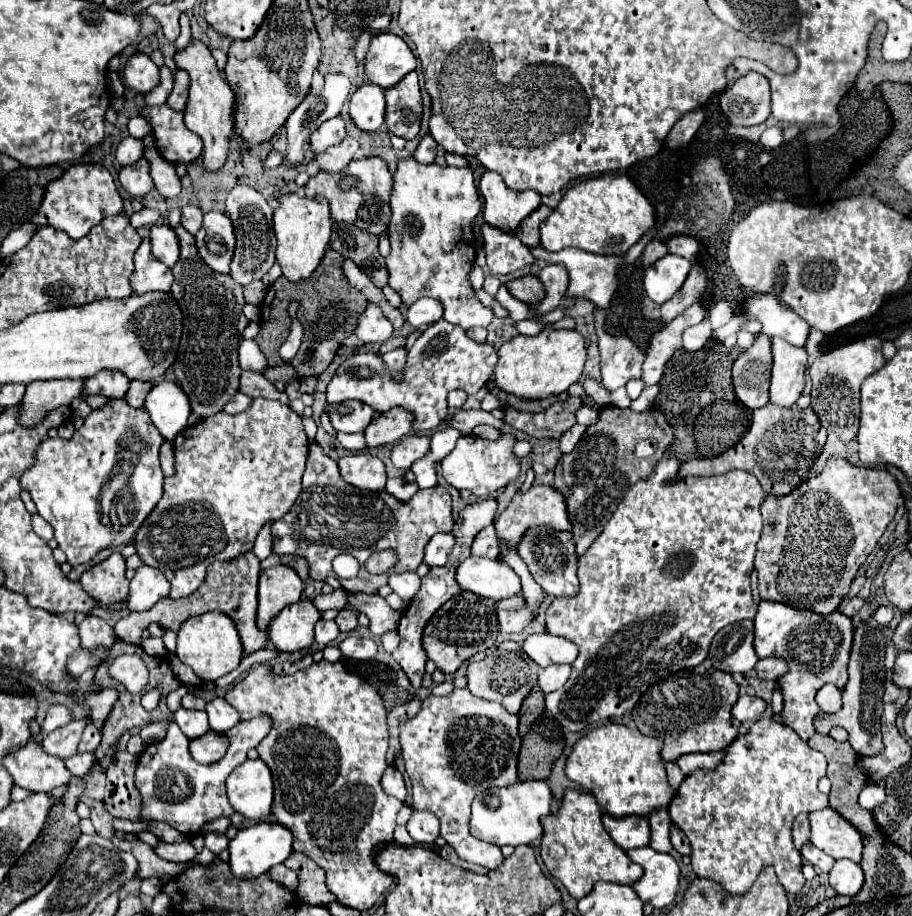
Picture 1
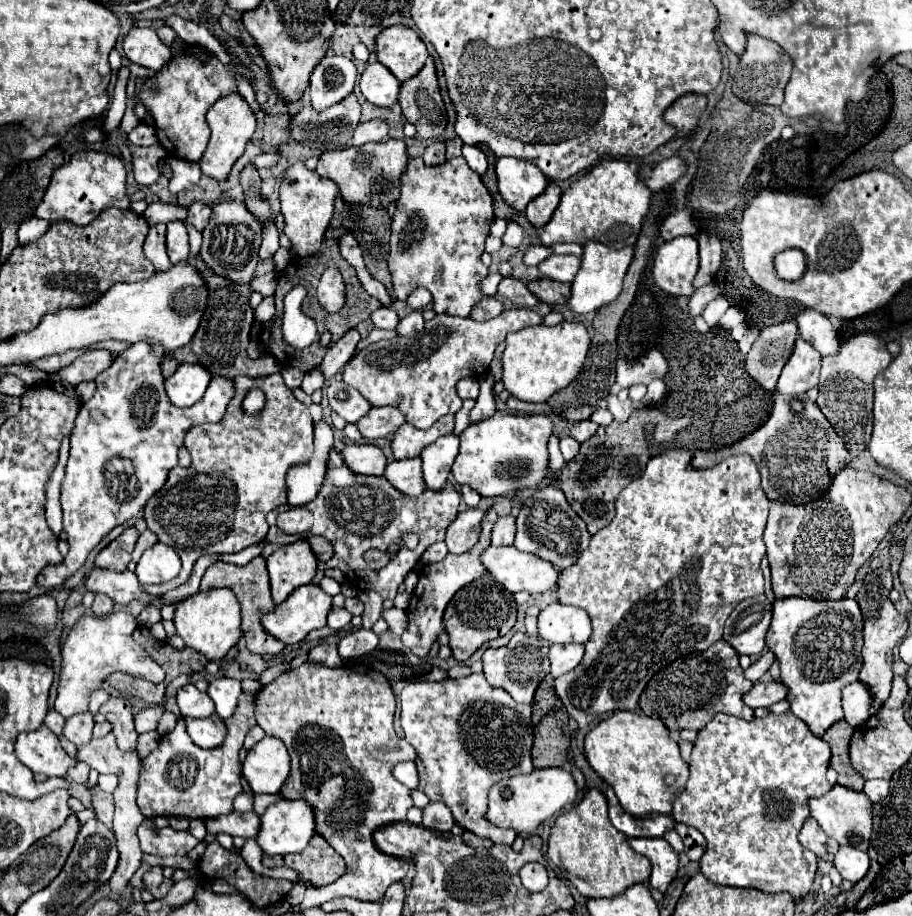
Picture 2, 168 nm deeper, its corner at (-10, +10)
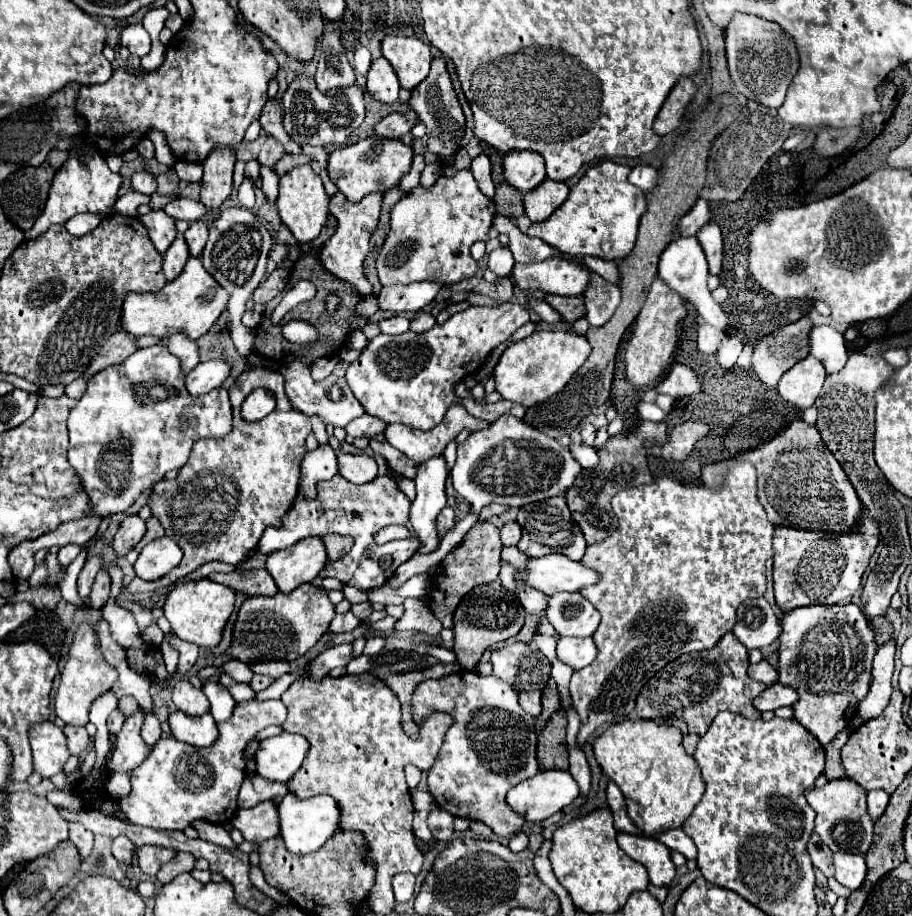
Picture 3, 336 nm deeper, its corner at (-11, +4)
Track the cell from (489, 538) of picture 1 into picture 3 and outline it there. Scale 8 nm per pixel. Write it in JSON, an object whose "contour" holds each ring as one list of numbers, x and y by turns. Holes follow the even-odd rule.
{"contour":[[506,522,500,530,502,544,506,544,506,546,516,546,520,542,520,536,522,536,522,530,520,530,518,522]]}

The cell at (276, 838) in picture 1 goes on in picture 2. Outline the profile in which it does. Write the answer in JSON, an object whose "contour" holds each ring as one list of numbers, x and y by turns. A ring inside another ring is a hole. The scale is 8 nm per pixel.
{"contour":[[285,800,271,804,261,816,257,844,265,856,301,852,315,834,315,816,305,800]]}

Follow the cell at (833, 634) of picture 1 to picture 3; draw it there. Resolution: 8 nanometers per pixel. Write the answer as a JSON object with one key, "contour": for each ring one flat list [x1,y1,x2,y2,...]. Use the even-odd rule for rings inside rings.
{"contour":[[856,604,804,606,782,618,780,682,798,692,794,718,826,746,856,716,856,706,870,690,872,658,876,652,874,630]]}

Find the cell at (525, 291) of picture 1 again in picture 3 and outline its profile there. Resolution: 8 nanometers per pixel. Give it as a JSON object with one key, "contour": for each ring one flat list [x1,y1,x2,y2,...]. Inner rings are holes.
{"contour":[[546,296,544,298,554,310,558,310,562,314,562,318,566,322,576,322,578,318,586,316,586,306,584,306,584,296,574,296,574,298,568,298,568,296]]}

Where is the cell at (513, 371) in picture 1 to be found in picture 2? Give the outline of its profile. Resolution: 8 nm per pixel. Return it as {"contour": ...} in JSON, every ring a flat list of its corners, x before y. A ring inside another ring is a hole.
{"contour":[[563,322,557,326,533,326,533,328,525,328,519,330,515,334,507,336,507,348,503,352,503,384,505,390,509,394,513,394,519,400,525,402,547,402,547,398,559,390,563,390,567,384,571,384,571,380,575,380,575,376,581,372,585,356,589,352,589,334,585,330,583,324,579,322]]}

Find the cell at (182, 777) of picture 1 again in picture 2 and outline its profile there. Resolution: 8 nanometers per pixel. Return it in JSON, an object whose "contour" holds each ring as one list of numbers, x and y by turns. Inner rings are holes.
{"contour":[[241,694,239,706,227,724,227,738,219,748,203,750,187,734,185,716,179,718,173,732,165,734,159,740,159,746,143,758,139,790,137,790,137,806,141,808,145,818,157,816,185,816,193,820,217,818,221,814,229,814,233,810,233,800,243,792,241,786,241,762,239,752,243,748,243,740,247,732,257,726,253,712,253,694]]}

